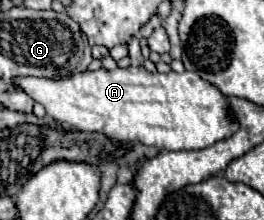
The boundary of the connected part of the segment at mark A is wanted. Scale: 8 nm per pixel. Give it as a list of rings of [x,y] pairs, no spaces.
[[[116,67],[114,71],[84,71],[80,75],[72,75],[62,81],[52,81],[52,79],[40,79],[40,77],[24,77],[16,79],[18,85],[36,101],[46,107],[46,113],[56,119],[62,125],[74,127],[78,131],[88,131],[88,133],[102,133],[112,141],[120,143],[144,143],[144,145],[154,145],[158,149],[204,149],[210,147],[212,143],[226,139],[236,131],[236,121],[228,115],[228,103],[226,97],[210,83],[200,79],[192,71],[184,73],[146,73],[144,69],[138,67],[128,67],[120,69]]]

